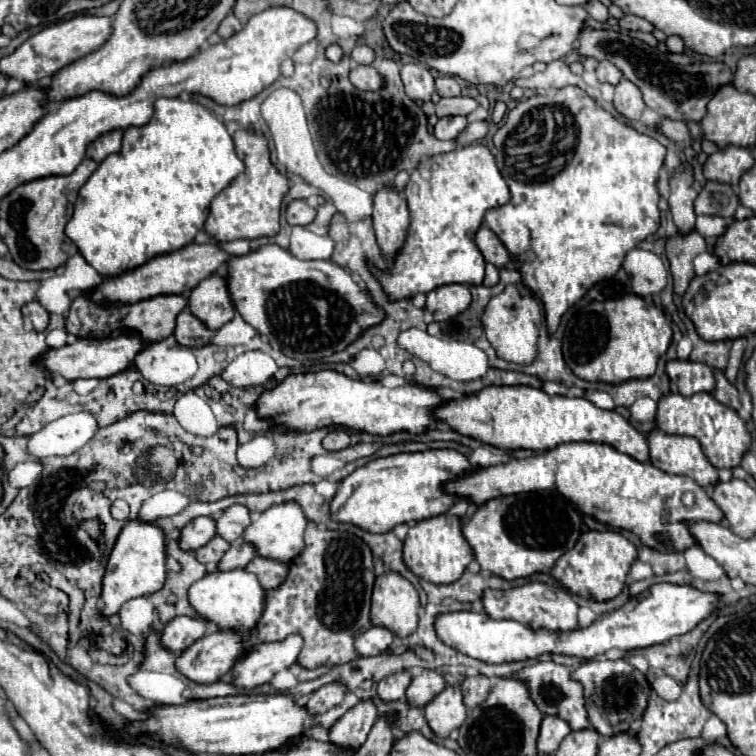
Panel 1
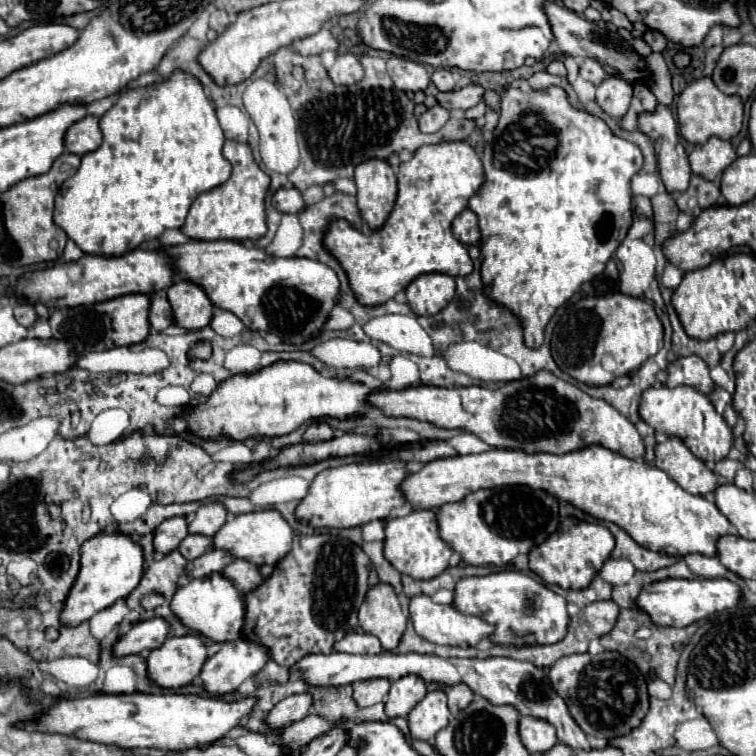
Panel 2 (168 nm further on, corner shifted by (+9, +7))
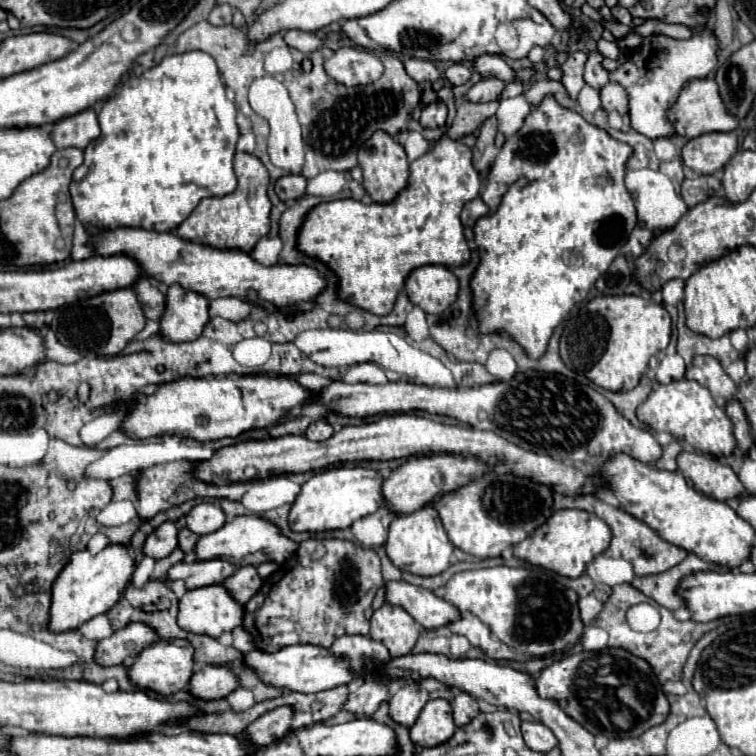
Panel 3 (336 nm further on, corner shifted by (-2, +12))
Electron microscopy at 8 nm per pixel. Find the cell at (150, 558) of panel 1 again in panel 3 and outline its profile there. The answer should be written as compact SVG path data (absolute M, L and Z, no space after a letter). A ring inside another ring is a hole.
M111 544L99 554L91 554L87 548L77 550L71 556L71 564L63 568L53 584L53 602L51 602L51 632L67 632L79 628L83 622L93 616L109 612L117 600L123 596L125 588L131 584L135 572L135 558L129 554L125 544Z

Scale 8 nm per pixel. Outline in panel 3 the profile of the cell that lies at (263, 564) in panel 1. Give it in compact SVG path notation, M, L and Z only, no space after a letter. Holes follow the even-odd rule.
M241 566L223 584L227 584L227 588L231 588L231 594L235 596L235 600L239 600L239 604L245 606L247 600L251 596L255 596L255 592L261 588L263 580L257 574L255 566Z

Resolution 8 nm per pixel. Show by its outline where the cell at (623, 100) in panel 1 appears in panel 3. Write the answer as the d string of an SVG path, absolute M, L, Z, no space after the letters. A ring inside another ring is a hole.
M609 82L607 86L601 88L601 100L603 100L603 110L607 110L607 112L611 112L611 110L617 110L619 114L629 112L627 92L617 82Z

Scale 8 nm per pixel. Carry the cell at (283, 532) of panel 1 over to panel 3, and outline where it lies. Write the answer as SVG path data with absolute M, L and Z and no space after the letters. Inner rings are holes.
M235 516L231 520L227 520L227 524L223 524L223 528L205 534L203 540L199 540L199 548L195 548L199 560L213 560L215 556L227 556L227 560L231 560L231 564L235 564L235 568L243 566L243 564L263 564L263 562L285 562L295 550L297 550L297 542L287 538L281 528L277 524L273 524L267 518L261 516Z

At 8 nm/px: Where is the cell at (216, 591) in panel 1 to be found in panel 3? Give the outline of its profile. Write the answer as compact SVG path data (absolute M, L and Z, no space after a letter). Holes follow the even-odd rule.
M211 584L189 590L179 600L179 626L183 630L219 638L223 632L231 632L241 624L243 624L243 606L231 596L231 592L223 584Z

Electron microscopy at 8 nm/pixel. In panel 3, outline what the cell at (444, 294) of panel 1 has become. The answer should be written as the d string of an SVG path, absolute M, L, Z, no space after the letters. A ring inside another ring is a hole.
M421 266L405 282L409 300L427 314L447 310L459 294L459 280L445 266Z

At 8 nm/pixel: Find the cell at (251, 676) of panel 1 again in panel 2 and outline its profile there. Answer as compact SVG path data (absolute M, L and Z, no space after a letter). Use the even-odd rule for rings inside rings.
M244 639L222 643L220 651L206 659L200 671L202 685L212 695L226 695L236 691L246 679L254 677L268 661L268 651Z

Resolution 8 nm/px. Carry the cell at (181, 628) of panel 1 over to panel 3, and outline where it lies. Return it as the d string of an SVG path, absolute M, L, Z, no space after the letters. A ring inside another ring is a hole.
M137 622L113 632L107 640L101 640L97 646L95 660L103 666L127 664L131 662L145 646L157 642L157 630L149 624Z

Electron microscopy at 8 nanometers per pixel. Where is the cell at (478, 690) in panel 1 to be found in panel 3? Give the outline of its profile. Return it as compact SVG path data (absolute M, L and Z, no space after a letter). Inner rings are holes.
M459 692L453 698L453 718L457 726L467 724L467 720L471 720L471 716L477 716L477 714L479 714L479 704L471 694Z

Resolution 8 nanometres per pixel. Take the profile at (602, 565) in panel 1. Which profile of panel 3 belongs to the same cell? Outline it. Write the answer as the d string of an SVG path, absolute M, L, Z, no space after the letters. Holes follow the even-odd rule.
M557 510L535 536L529 536L523 540L523 544L517 544L513 548L515 556L547 570L553 570L567 578L577 578L585 574L585 568L589 562L595 560L595 556L603 554L611 544L611 530L605 520L597 518L591 512L585 510Z

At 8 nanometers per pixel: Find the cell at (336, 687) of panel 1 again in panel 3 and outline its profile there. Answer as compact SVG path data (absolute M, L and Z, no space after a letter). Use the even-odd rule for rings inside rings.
M279 706L261 718L257 718L249 728L247 734L255 744L259 746L269 746L275 740L281 740L281 730L291 732L291 720L295 716L295 710L291 706Z

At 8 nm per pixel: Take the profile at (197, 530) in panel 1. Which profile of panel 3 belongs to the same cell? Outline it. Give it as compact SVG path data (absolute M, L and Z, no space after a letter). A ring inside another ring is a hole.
M171 520L163 522L159 528L155 528L155 530L147 536L145 546L143 546L143 552L145 552L147 556L155 558L155 560L169 556L169 554L177 548L177 544L179 544L177 536L179 536L179 532L181 532L183 528L185 528L185 526L183 526L179 520L175 520L175 522L171 522Z

